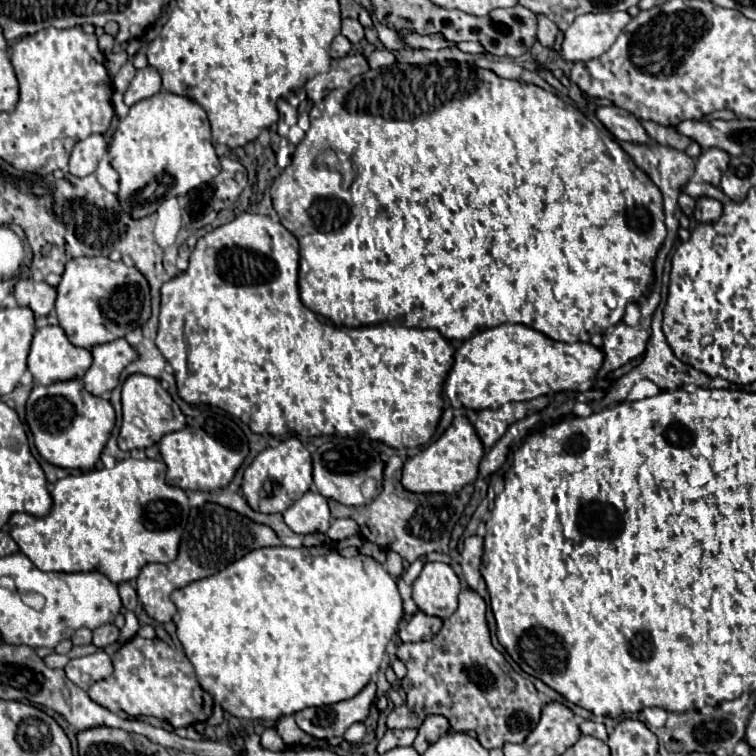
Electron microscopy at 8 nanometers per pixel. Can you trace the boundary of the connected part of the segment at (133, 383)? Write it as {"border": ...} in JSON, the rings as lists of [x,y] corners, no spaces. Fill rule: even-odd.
{"border":[[[134,373],[130,375],[124,385],[122,385],[122,427],[120,427],[120,437],[118,437],[118,447],[122,451],[130,451],[130,449],[146,449],[156,445],[164,435],[174,433],[184,429],[186,425],[186,417],[180,411],[180,407],[172,401],[172,397],[168,395],[168,391],[162,389],[160,381],[148,375],[140,375]],[[134,419],[142,419],[144,421],[144,429],[140,429]]]}

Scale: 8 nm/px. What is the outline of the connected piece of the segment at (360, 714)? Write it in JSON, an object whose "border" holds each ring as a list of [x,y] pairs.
{"border":[[[370,681],[356,697],[334,703],[334,705],[326,705],[326,707],[308,707],[298,711],[296,723],[302,731],[306,731],[312,737],[318,739],[326,739],[326,737],[340,737],[344,735],[344,731],[356,723],[356,721],[364,721],[370,705],[374,701],[374,693],[376,693],[376,685],[374,681]]]}

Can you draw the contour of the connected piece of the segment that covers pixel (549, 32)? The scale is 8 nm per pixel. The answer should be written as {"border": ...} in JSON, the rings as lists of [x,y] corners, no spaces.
{"border":[[[536,15],[536,19],[538,19],[538,39],[540,39],[540,43],[552,47],[554,41],[556,41],[556,35],[558,35],[558,27],[546,15]]]}

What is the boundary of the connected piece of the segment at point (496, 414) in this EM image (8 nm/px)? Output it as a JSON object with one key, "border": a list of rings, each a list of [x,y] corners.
{"border":[[[513,402],[511,403],[511,409],[508,405],[504,405],[496,411],[492,411],[492,409],[480,411],[478,421],[474,423],[474,429],[476,429],[480,441],[486,447],[492,447],[513,422],[522,418],[521,408],[521,402]]]}

